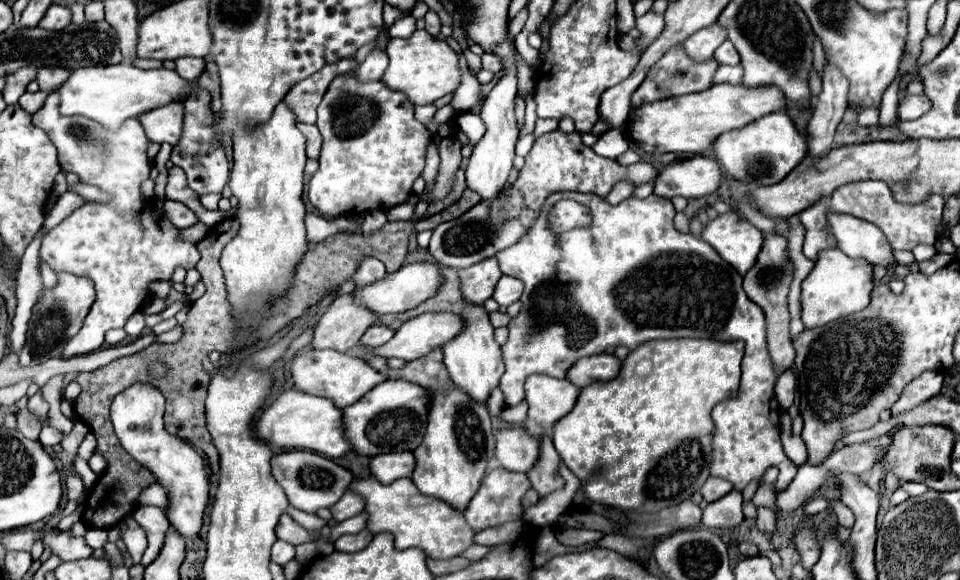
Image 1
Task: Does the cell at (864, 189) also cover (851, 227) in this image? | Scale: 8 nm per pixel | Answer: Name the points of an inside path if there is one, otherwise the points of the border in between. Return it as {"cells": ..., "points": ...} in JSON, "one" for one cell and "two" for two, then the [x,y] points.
{"cells":"two","points":[[830,211],[837,214],[851,215],[875,224],[889,239],[894,251]]}

